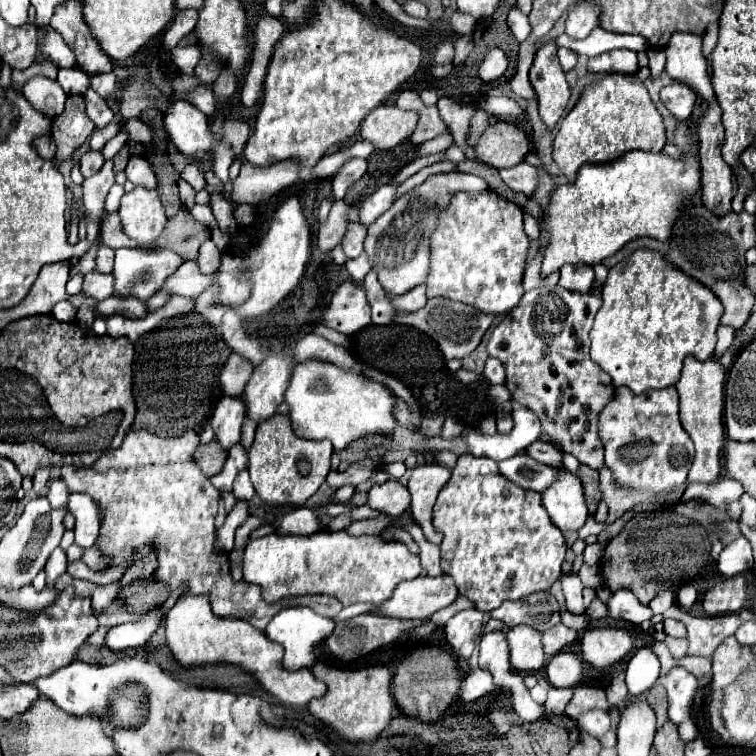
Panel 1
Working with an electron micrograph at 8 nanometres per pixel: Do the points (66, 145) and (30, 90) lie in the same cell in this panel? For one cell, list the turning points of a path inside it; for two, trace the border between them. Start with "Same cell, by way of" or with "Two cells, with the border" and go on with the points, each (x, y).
Two cells, with the border (52, 119), (56, 118), (64, 110), (68, 96)

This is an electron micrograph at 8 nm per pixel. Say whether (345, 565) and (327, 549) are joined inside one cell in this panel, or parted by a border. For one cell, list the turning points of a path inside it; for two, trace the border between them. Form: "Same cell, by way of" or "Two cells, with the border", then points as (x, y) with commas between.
Same cell, by way of (350, 556)

